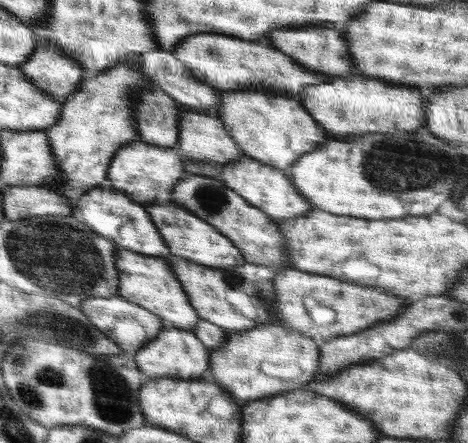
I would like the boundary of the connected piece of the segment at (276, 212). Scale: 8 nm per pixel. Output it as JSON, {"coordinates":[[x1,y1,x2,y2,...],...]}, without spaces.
{"coordinates":[[186,157,186,175,184,177,196,174,213,177,226,183,232,191,238,192,248,203,254,204,260,211,267,212,276,221,299,218,306,212,315,209,303,195,299,194,287,171,263,164,252,158,240,158,238,162,228,162,227,166,223,168,215,168,208,164,197,164]]}

